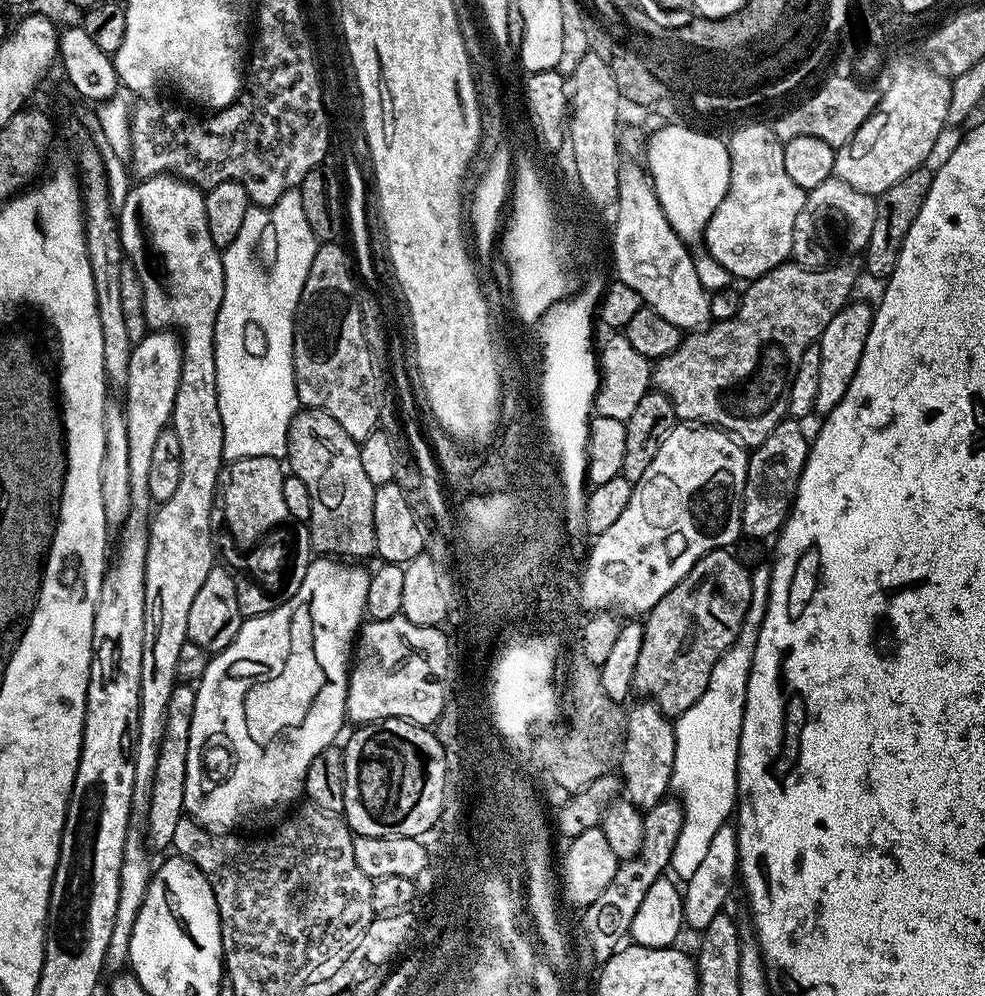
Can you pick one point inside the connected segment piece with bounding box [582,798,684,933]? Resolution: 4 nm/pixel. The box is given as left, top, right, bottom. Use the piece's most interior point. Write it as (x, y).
(662, 823)

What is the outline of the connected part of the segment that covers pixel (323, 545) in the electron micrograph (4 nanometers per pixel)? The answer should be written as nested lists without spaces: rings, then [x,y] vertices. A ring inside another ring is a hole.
[[[304,408],[297,411],[296,417],[292,419],[292,425],[288,427],[288,454],[286,457],[287,467],[290,469],[291,475],[302,478],[302,483],[306,486],[306,490],[310,490],[310,498],[312,499],[312,516],[307,520],[307,527],[312,527],[310,539],[312,542],[313,553],[319,554],[324,558],[347,558],[352,562],[364,562],[364,559],[370,557],[376,551],[376,543],[374,542],[374,494],[377,485],[370,482],[370,478],[366,475],[366,469],[362,466],[362,454],[358,441],[350,438],[350,434],[346,434],[346,430],[342,430],[342,426],[338,426],[338,422],[334,422],[334,418],[330,418],[330,414],[320,412],[317,408]]]

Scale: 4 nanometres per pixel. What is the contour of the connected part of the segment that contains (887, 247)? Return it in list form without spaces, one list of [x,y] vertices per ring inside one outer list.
[[[921,166],[906,174],[906,178],[894,182],[894,186],[890,186],[890,190],[883,192],[876,201],[874,230],[870,234],[870,242],[864,247],[862,259],[865,270],[879,282],[887,281],[894,274],[906,234],[910,234],[914,218],[918,218],[918,210],[922,210],[922,202],[926,202],[926,194],[930,194],[933,173],[926,169]]]

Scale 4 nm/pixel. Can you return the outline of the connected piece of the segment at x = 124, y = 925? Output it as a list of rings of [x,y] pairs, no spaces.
[[[171,174],[149,176],[136,183],[140,184],[134,185],[125,194],[124,201],[121,204],[119,201],[118,204],[120,241],[124,247],[127,263],[134,266],[134,270],[138,274],[138,282],[142,286],[145,325],[152,330],[171,330],[177,333],[182,341],[184,349],[182,378],[178,386],[178,394],[174,398],[174,410],[170,421],[170,426],[178,434],[178,442],[182,445],[182,478],[178,481],[178,490],[174,490],[174,498],[159,505],[151,513],[148,529],[146,582],[144,583],[146,614],[144,615],[144,641],[142,642],[142,686],[138,704],[138,734],[134,750],[134,794],[132,795],[132,816],[128,820],[128,833],[120,867],[118,910],[114,918],[114,930],[110,934],[106,961],[109,969],[116,968],[112,970],[123,969],[129,963],[128,951],[134,922],[138,918],[138,910],[142,910],[148,883],[152,880],[154,864],[148,861],[150,849],[146,843],[146,825],[150,806],[150,790],[154,786],[154,766],[158,766],[158,750],[166,728],[166,706],[170,706],[170,694],[176,689],[178,683],[176,678],[178,654],[182,654],[182,646],[188,640],[186,617],[190,615],[190,605],[198,595],[202,582],[206,582],[206,574],[210,574],[210,570],[214,567],[212,516],[214,520],[214,505],[218,500],[218,481],[226,464],[224,427],[222,426],[222,414],[218,410],[216,343],[214,342],[216,319],[224,297],[224,262],[221,249],[217,248],[216,243],[210,238],[210,230],[206,226],[205,193],[196,185]]]

